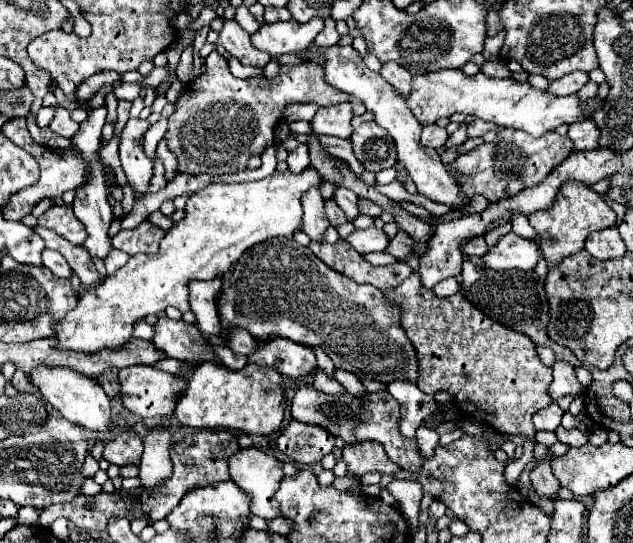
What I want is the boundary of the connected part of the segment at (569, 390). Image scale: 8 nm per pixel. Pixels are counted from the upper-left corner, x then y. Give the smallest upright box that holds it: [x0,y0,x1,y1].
[549,362,583,402]

